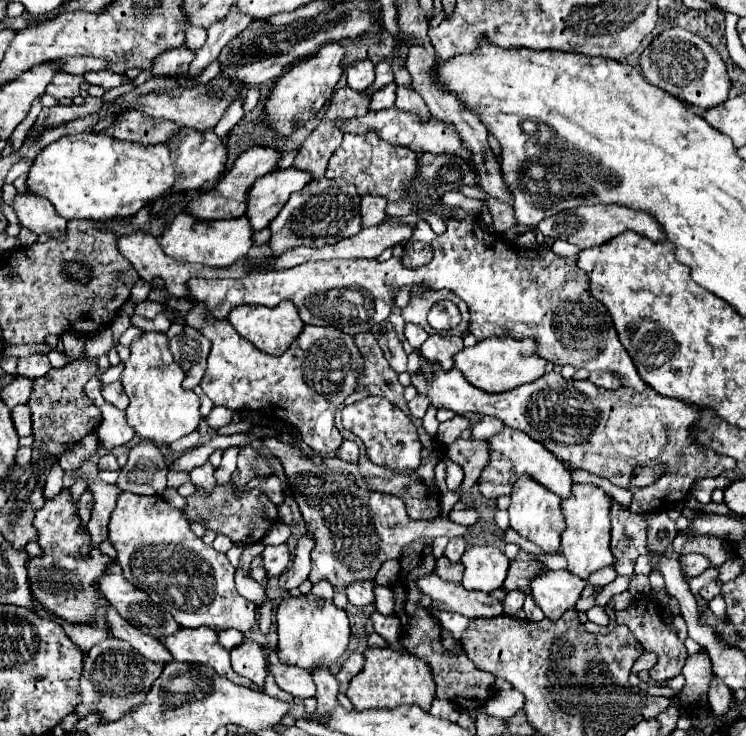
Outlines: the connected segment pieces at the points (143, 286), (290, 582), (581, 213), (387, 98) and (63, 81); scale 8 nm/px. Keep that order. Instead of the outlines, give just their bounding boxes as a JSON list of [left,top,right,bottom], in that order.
[[129,278,151,302],[279,534,313,590],[539,204,667,248],[369,82,395,110],[47,72,81,100]]

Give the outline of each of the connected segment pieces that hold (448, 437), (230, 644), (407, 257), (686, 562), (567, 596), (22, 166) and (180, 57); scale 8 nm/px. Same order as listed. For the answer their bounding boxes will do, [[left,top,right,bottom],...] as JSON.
[[437,415,469,446],[219,630,243,650],[401,240,433,268],[680,554,711,580],[531,570,585,620],[5,159,33,184],[151,48,195,76]]

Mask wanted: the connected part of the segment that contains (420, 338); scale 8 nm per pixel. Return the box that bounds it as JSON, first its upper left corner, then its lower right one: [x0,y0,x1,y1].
[403,324,427,352]

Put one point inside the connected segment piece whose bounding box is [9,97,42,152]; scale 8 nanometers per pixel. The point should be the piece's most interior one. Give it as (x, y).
(19, 135)

